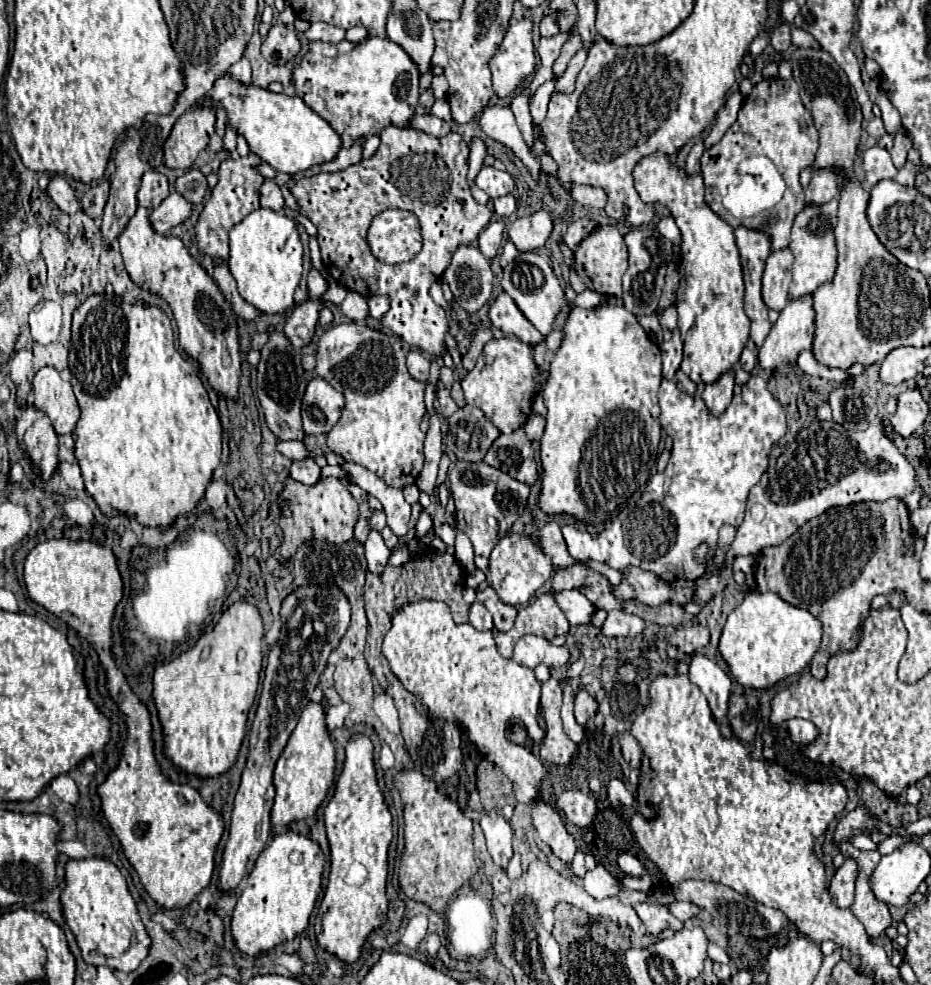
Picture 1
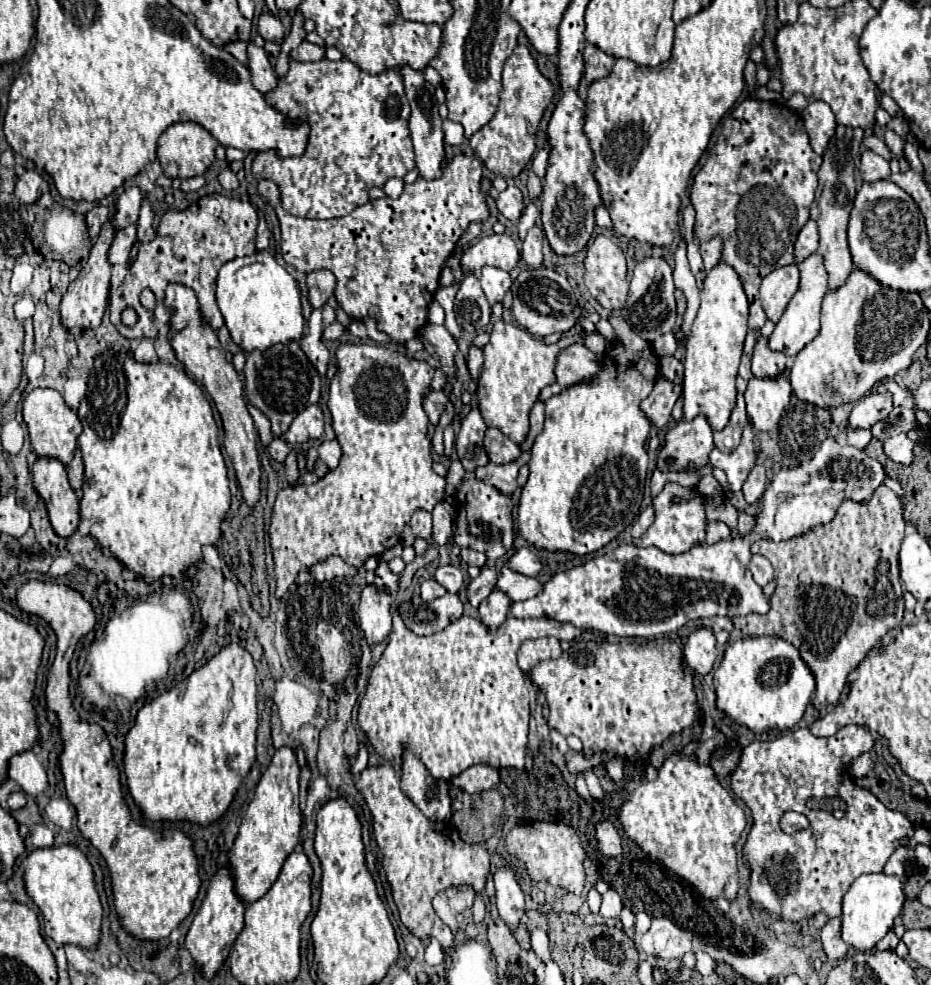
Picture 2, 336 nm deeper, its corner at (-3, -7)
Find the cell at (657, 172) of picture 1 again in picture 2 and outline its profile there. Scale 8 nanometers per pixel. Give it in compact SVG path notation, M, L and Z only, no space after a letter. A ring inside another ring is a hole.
M719 262L713 266L705 280L701 294L701 306L691 328L691 338L685 348L685 378L683 378L683 418L693 420L699 414L705 414L713 430L723 430L731 410L735 408L735 378L737 366L743 354L743 340L747 336L747 296L743 284L735 270Z

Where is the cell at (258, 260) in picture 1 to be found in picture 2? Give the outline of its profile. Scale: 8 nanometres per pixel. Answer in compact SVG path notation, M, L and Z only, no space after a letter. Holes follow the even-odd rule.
M269 250L233 258L223 264L217 276L217 304L233 342L245 352L255 348L267 350L273 344L299 340L303 336L305 320L301 314L299 284Z

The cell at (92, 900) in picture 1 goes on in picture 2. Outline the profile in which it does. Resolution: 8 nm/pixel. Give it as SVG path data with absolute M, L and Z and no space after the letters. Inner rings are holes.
M53 846L37 848L23 860L25 888L31 900L43 914L45 934L59 946L73 944L87 950L95 950L101 940L103 906L95 890L93 866L77 846Z

